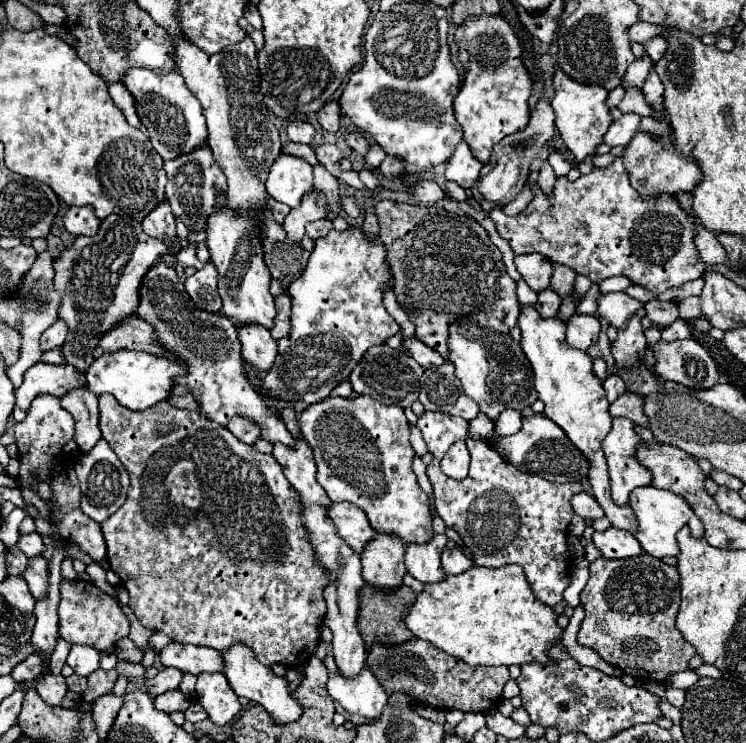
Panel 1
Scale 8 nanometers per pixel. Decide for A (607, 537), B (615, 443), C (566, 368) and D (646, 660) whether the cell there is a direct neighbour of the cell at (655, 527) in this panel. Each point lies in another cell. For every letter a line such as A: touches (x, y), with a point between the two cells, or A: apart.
A: touches (637, 542)
B: touches (635, 489)
C: touches (634, 518)
D: touches (652, 556)

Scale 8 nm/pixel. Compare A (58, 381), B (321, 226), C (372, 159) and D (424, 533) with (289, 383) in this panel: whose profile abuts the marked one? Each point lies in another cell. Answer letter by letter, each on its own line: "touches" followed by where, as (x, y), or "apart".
A: apart
B: touches (325, 235)
C: apart
D: touches (313, 403)

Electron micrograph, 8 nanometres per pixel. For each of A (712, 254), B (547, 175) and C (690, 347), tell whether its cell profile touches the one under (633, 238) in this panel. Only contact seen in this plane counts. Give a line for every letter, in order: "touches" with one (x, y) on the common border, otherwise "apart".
A: touches (696, 249)
B: touches (545, 193)
C: apart

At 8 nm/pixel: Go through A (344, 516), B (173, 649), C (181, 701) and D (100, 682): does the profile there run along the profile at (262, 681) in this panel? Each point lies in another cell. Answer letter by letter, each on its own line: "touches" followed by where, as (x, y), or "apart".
A: apart
B: touches (223, 660)
C: apart
D: apart

